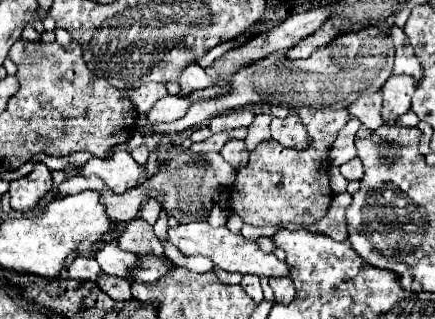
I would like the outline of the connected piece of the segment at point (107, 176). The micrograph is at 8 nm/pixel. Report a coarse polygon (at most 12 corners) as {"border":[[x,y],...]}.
{"border":[[121,147],[109,161],[93,157],[65,167],[67,179],[99,177],[111,193],[135,187],[141,169]]}

